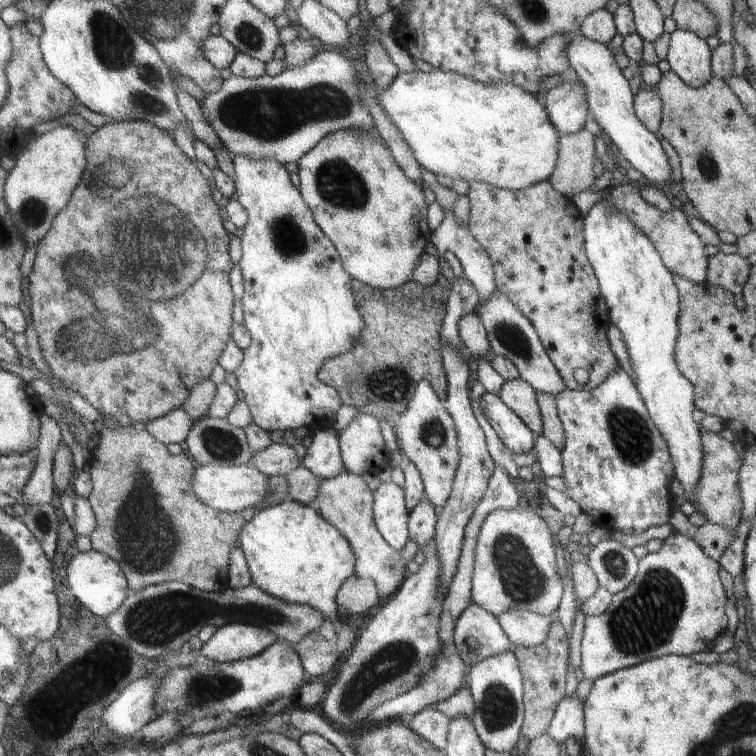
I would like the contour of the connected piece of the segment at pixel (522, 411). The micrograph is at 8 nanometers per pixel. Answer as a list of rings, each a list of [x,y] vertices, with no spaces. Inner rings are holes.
[[[522,378],[505,381],[500,396],[504,399],[504,404],[520,417],[536,437],[542,434],[542,411],[539,407],[538,393],[533,386],[524,382]]]

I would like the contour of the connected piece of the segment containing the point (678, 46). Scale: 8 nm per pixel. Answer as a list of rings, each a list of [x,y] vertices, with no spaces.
[[[676,29],[669,38],[667,61],[671,70],[688,86],[699,89],[714,75],[712,53],[703,38],[693,32]]]

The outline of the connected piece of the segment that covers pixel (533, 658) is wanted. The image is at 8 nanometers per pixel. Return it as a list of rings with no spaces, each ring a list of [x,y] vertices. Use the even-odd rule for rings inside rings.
[[[558,618],[550,626],[550,634],[546,641],[535,647],[514,647],[513,651],[519,659],[519,666],[523,671],[523,735],[528,740],[547,734],[552,717],[564,698],[566,690],[566,666],[568,666],[569,636],[566,627]]]

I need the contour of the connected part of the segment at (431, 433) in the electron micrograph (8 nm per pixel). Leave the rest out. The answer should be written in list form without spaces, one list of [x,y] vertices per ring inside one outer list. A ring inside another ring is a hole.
[[[428,379],[419,382],[415,397],[406,413],[394,424],[403,453],[421,470],[427,498],[438,508],[444,508],[455,492],[455,482],[463,457],[460,431],[446,402]]]

